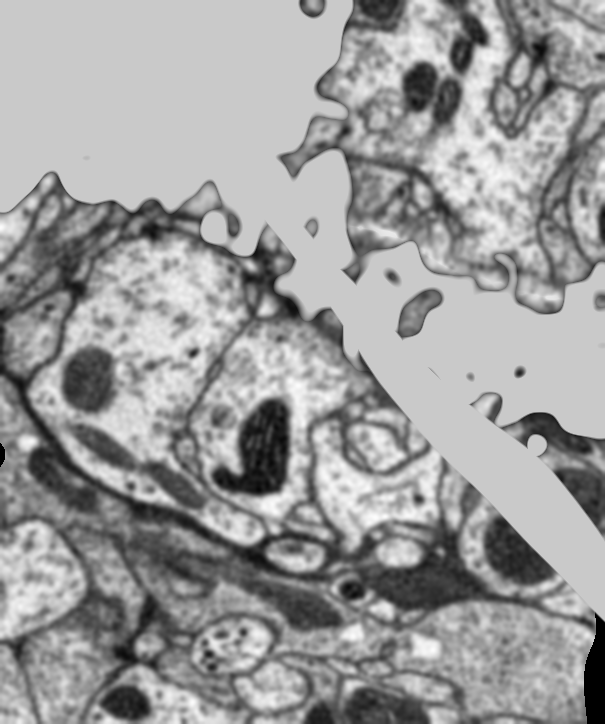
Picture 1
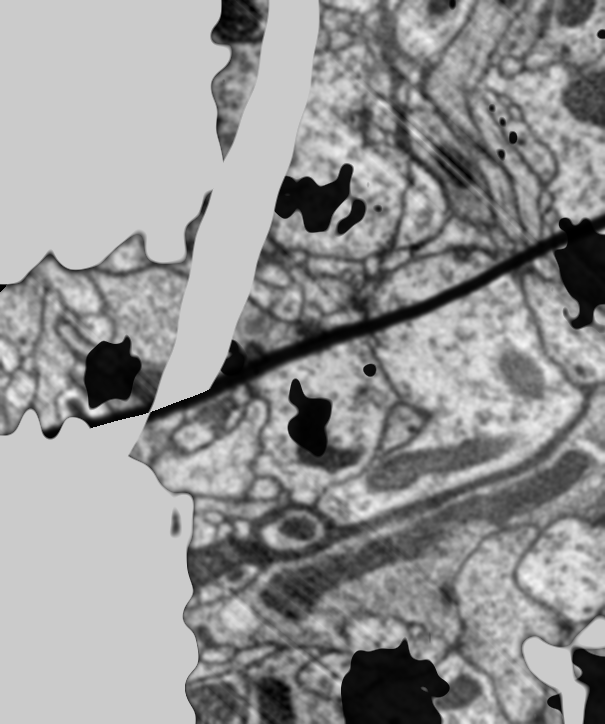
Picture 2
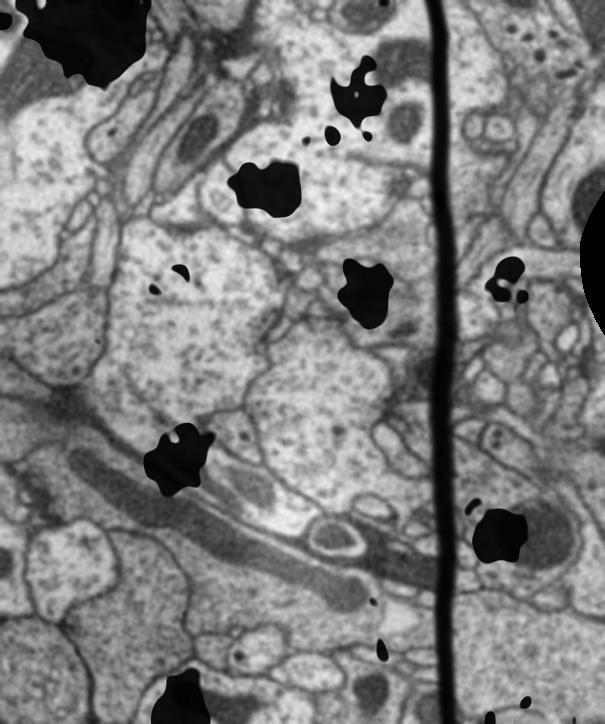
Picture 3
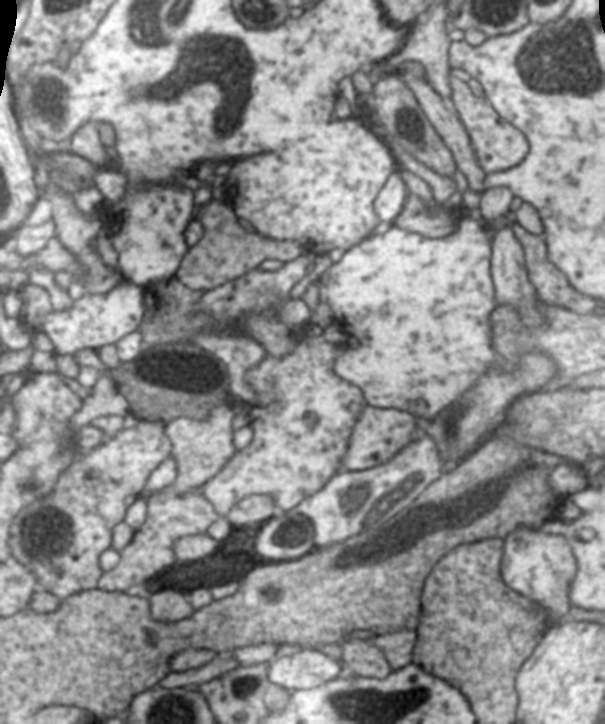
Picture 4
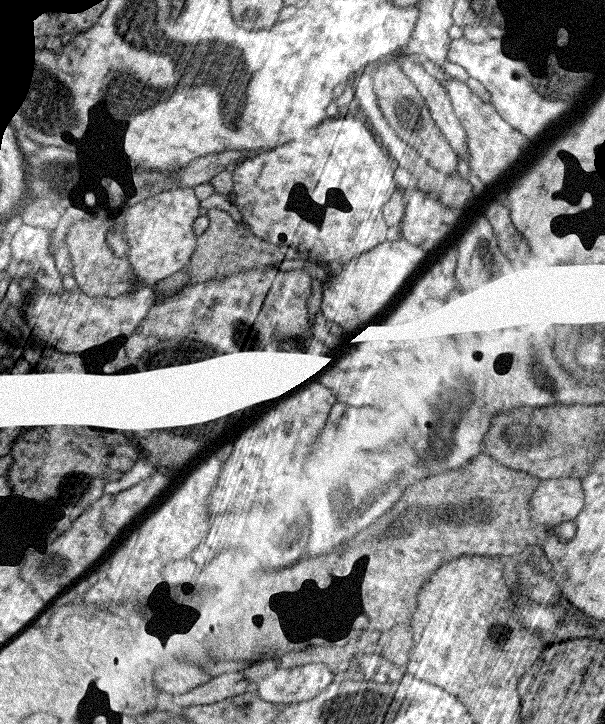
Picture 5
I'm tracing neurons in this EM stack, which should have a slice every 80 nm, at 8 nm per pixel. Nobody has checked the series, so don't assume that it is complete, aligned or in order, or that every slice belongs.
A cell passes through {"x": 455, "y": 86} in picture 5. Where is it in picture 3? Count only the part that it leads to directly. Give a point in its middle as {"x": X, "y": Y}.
{"x": 106, "y": 143}

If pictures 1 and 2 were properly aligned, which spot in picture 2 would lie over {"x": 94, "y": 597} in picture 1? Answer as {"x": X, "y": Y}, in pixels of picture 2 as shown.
{"x": 503, "y": 581}

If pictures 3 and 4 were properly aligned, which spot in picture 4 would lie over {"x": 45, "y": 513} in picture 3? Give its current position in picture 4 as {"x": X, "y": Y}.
{"x": 566, "y": 513}

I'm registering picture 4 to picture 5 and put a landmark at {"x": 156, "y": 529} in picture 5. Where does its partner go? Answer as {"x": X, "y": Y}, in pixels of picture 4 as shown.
{"x": 174, "y": 509}

